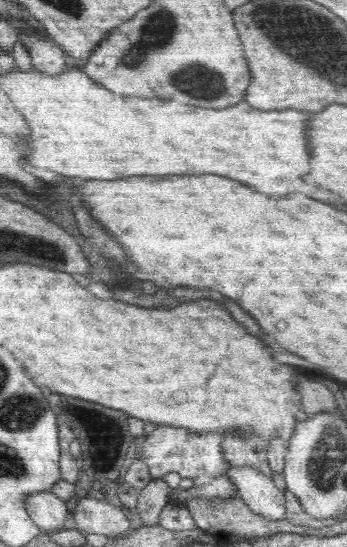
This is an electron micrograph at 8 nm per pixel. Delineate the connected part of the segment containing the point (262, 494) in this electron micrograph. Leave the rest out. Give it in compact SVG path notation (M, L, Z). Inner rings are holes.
M229 466L226 475L253 513L271 520L284 519L286 499L272 479L251 467Z

